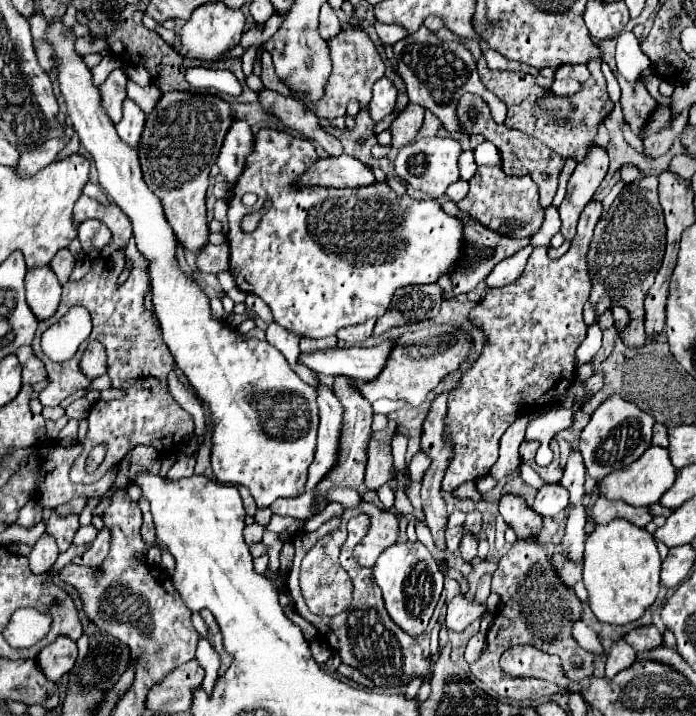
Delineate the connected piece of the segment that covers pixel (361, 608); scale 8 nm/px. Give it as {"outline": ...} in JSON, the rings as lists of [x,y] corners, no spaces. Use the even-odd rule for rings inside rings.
{"outline":[[[356,515],[348,521],[348,539],[342,545],[340,549],[339,562],[342,569],[346,569],[350,573],[350,579],[354,583],[354,593],[352,593],[352,605],[342,611],[340,615],[334,615],[334,617],[320,617],[320,615],[312,615],[310,609],[306,607],[304,597],[302,597],[301,589],[299,586],[300,568],[303,557],[312,547],[316,544],[318,539],[322,539],[326,533],[334,531],[336,527],[340,525],[340,519],[330,519],[328,523],[324,523],[318,531],[314,533],[304,533],[300,531],[296,534],[292,541],[295,548],[294,563],[292,563],[292,569],[288,573],[288,579],[286,579],[286,589],[290,593],[290,597],[294,599],[294,607],[296,607],[296,613],[302,615],[306,621],[310,621],[320,637],[324,637],[328,641],[328,645],[340,653],[340,659],[344,665],[350,665],[354,669],[358,669],[360,673],[364,673],[366,677],[370,677],[374,681],[376,687],[400,687],[400,685],[406,685],[406,677],[422,677],[422,679],[430,679],[432,677],[432,671],[430,671],[430,661],[424,657],[418,641],[414,637],[410,637],[408,633],[402,633],[402,629],[390,619],[390,615],[386,613],[386,607],[384,607],[384,599],[382,599],[382,593],[378,589],[378,585],[374,583],[372,579],[372,569],[368,567],[362,567],[358,565],[354,559],[352,559],[352,551],[354,551],[354,543],[360,543],[360,539],[366,535],[366,529],[370,525],[368,517],[364,515]],[[354,613],[354,637],[352,637],[352,629],[350,629],[350,617]]]}

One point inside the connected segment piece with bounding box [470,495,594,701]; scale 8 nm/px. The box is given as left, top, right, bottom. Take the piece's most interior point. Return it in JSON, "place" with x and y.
{"place":[536,608]}

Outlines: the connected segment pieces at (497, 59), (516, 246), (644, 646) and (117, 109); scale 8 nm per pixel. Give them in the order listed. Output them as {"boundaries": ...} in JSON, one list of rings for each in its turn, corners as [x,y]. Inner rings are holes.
{"boundaries":[[[[486,46],[484,50],[484,57],[486,57],[486,63],[490,69],[508,69],[508,71],[526,71],[526,73],[532,73],[532,75],[538,75],[540,71],[524,63],[518,63],[518,61],[510,61],[506,57],[502,57],[500,53],[493,50],[489,46]]],[[[444,201],[444,203],[442,203],[442,209],[444,209],[446,213],[450,213],[450,215],[460,217],[460,219],[466,223],[466,257],[462,259],[462,265],[458,265],[458,269],[450,275],[456,295],[472,291],[478,283],[482,283],[482,281],[486,279],[486,275],[488,275],[502,259],[514,255],[516,251],[520,251],[522,247],[526,247],[526,245],[530,243],[530,237],[526,237],[526,239],[512,239],[512,237],[500,235],[500,233],[494,233],[492,229],[484,227],[484,225],[478,223],[478,221],[472,223],[470,217],[466,217],[466,215],[456,207],[454,201]]],[[[640,627],[640,629],[634,629],[626,635],[626,641],[638,651],[638,653],[646,653],[646,651],[652,651],[660,645],[664,645],[664,635],[654,627]]],[[[116,69],[110,73],[106,83],[100,87],[100,103],[114,125],[122,117],[124,97],[126,97],[126,75],[120,69]]]]}

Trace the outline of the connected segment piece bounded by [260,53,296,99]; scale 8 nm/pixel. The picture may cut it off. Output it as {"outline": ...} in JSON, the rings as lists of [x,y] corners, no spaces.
{"outline":[[[262,53],[262,73],[260,73],[260,79],[262,79],[264,87],[274,89],[274,91],[282,93],[284,97],[290,95],[290,97],[296,99],[296,95],[292,95],[290,89],[286,89],[286,85],[282,85],[282,81],[276,79],[276,73],[274,73],[274,67],[272,67],[272,61],[270,61],[270,53]]]}

